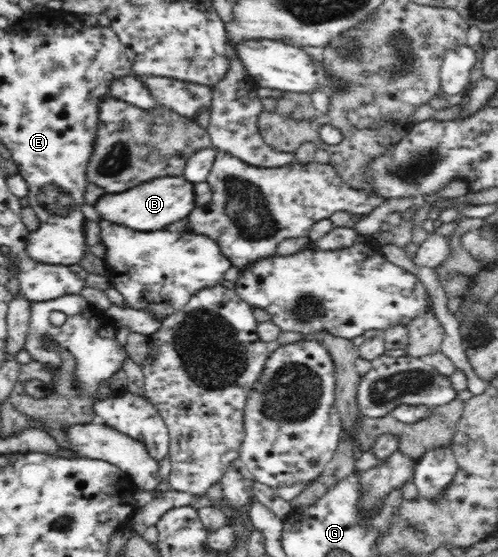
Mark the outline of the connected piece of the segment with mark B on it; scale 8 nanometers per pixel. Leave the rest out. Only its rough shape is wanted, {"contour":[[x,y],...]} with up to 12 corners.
{"contour":[[156,178],[94,204],[100,220],[153,232],[188,218],[194,184]]}

